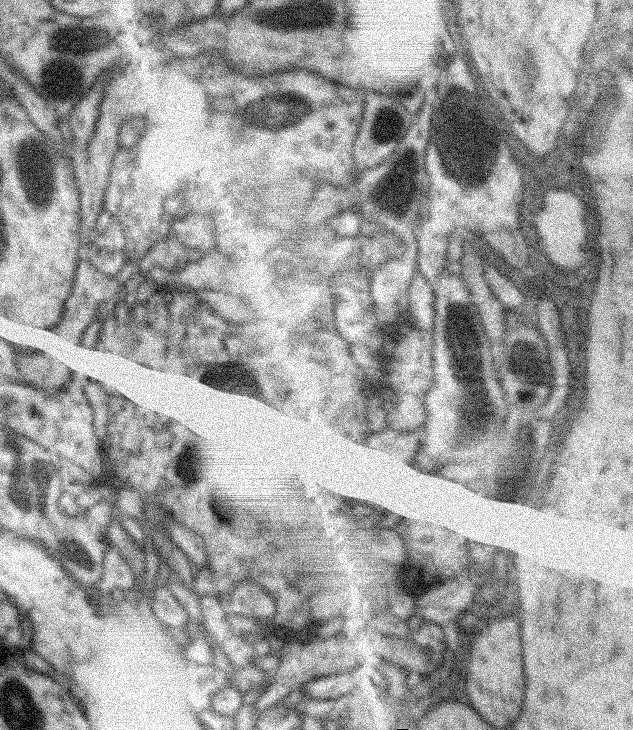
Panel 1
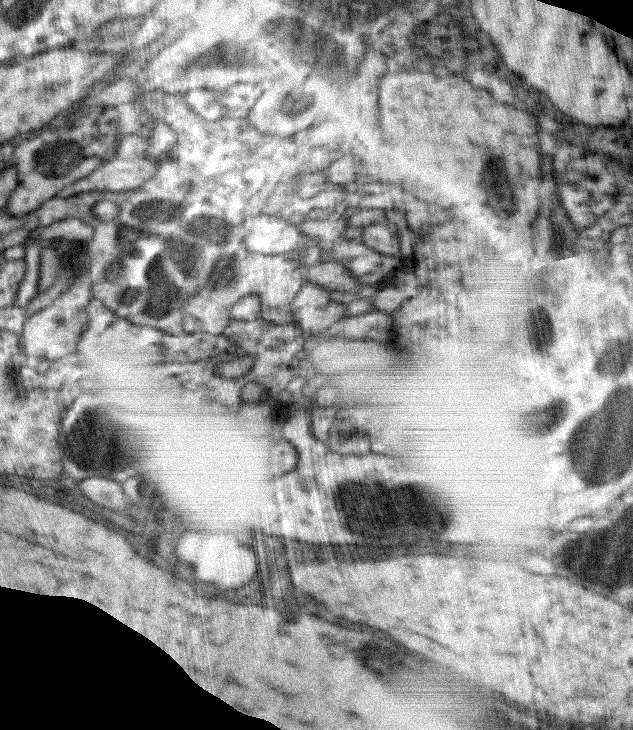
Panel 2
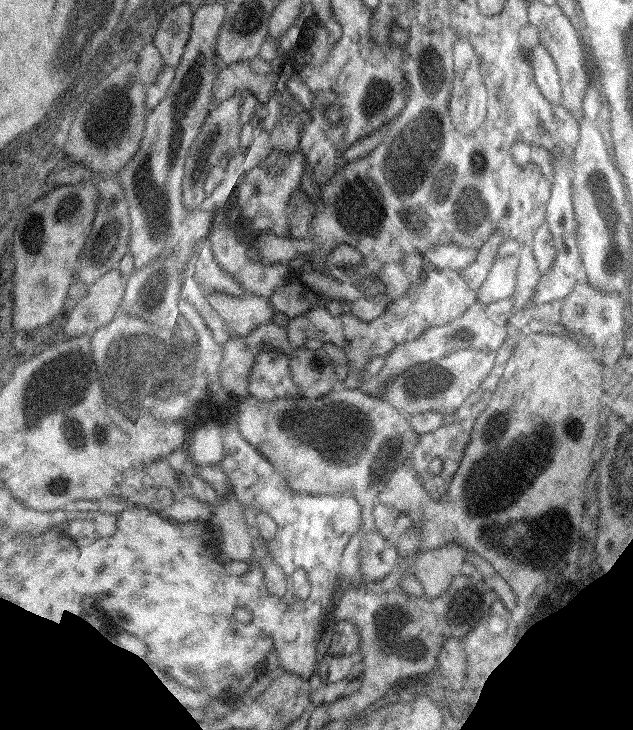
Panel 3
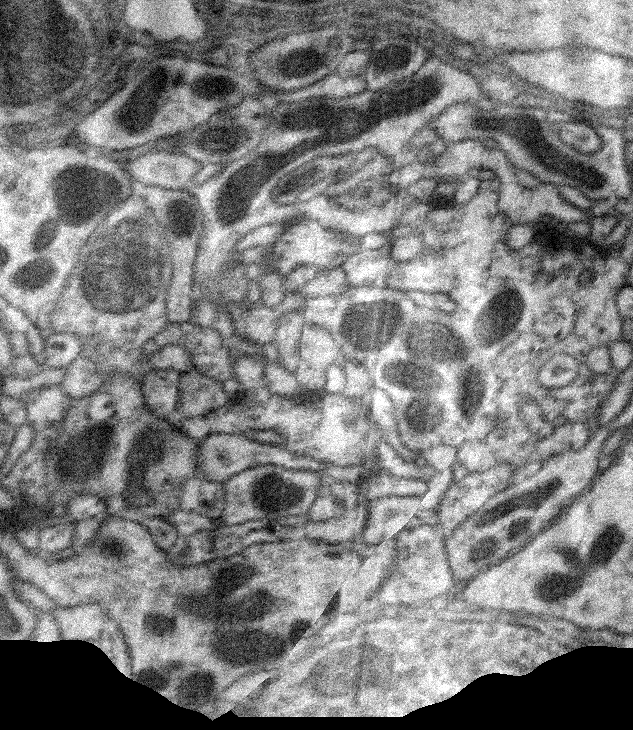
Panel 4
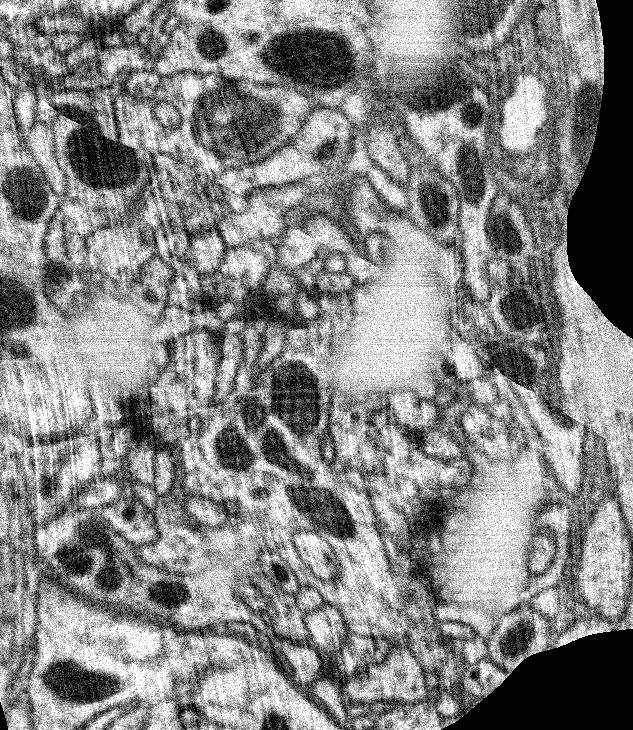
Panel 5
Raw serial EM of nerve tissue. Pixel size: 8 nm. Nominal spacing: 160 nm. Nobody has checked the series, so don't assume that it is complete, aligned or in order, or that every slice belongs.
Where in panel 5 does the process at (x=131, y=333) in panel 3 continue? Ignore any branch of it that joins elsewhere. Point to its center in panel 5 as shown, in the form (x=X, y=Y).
(x=224, y=123)

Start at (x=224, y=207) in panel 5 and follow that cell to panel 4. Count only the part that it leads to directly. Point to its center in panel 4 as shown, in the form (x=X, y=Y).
(x=329, y=426)

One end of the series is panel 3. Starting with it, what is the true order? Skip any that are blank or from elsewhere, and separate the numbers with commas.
3, 4, 5, 1, 2

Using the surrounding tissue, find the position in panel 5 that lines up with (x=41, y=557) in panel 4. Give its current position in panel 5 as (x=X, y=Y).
(x=2, y=146)

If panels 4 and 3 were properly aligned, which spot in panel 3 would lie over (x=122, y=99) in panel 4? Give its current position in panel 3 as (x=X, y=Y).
(x=25, y=285)

